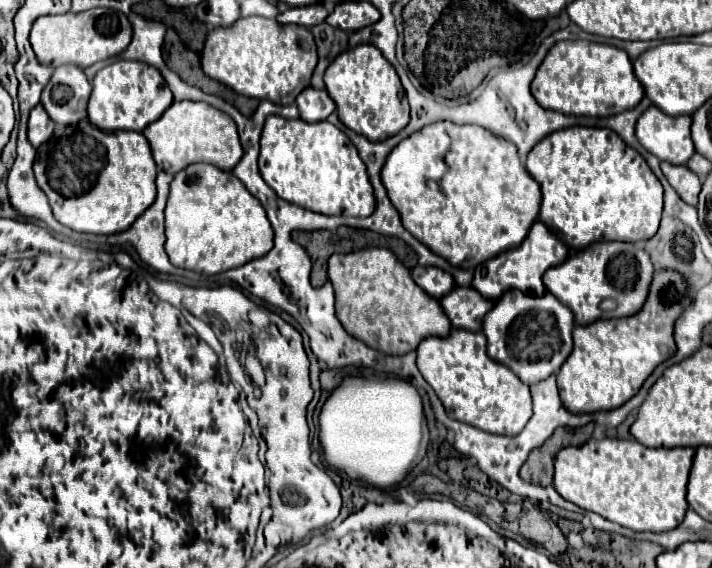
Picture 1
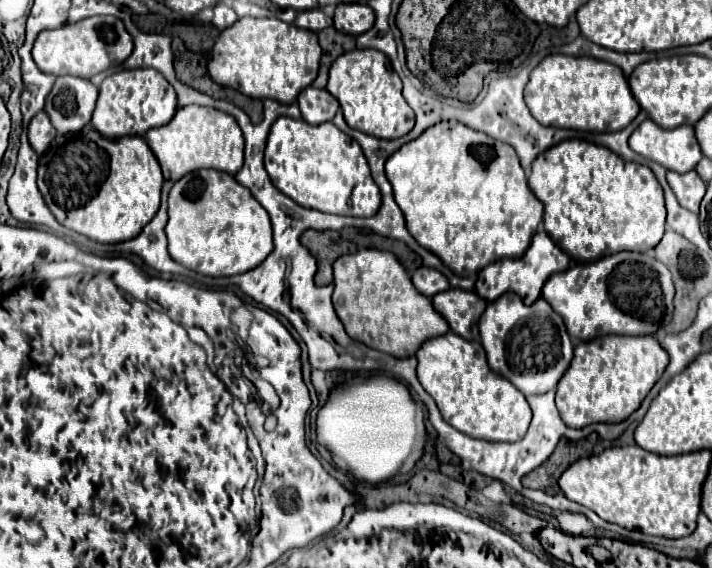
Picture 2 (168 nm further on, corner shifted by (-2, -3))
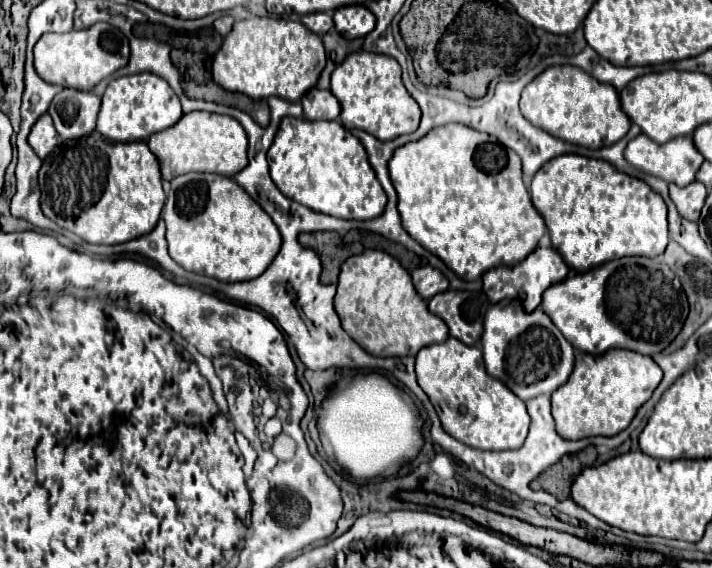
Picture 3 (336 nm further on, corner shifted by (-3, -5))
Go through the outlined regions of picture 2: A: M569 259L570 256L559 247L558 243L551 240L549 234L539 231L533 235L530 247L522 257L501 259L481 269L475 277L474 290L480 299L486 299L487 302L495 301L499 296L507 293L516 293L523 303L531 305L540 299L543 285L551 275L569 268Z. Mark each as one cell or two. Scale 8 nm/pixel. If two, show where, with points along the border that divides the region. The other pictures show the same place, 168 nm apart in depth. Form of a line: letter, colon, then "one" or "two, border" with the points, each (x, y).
A: one

